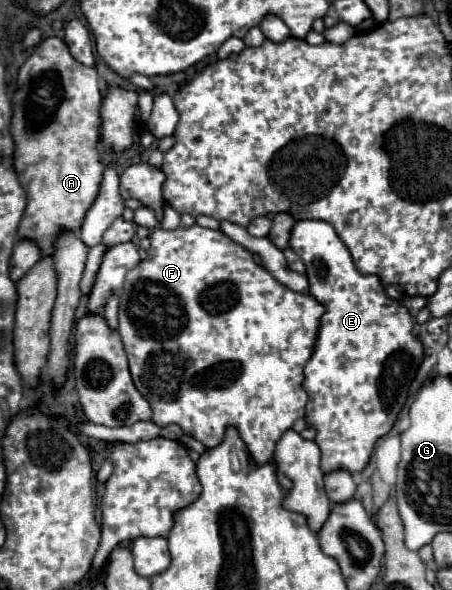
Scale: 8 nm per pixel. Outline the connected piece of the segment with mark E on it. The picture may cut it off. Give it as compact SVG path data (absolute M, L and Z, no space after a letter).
M303 219L291 231L291 249L303 259L307 279L311 281L311 297L317 299L325 311L319 317L319 331L313 355L305 365L303 389L309 399L305 405L305 423L315 429L315 443L321 449L321 471L331 473L343 469L347 473L361 473L369 463L373 445L387 435L403 409L413 377L423 363L423 343L415 333L415 323L409 309L385 295L385 285L375 275L361 275L351 259L349 249L337 237L333 227L325 221Z

